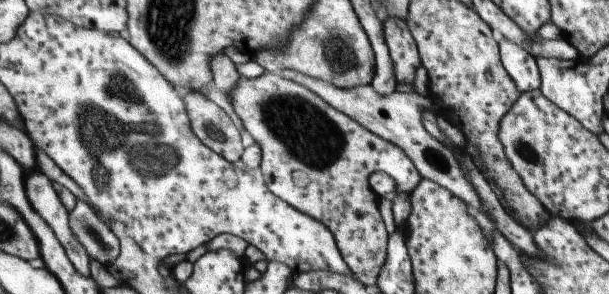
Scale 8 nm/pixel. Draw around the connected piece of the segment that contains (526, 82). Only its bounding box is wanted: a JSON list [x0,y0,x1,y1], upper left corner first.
[498,37,542,91]

